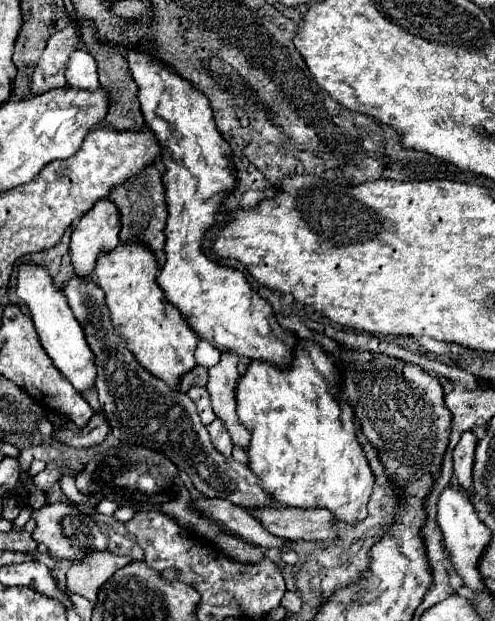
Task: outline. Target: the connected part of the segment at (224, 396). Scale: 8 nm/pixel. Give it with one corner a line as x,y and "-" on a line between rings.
222,354
220,362
210,368
210,380
206,388
216,418
224,422
234,446
246,452
250,444
250,432
240,424
236,414
236,380
238,380
236,364
238,364
236,354

